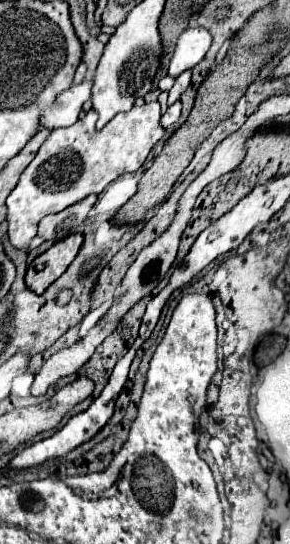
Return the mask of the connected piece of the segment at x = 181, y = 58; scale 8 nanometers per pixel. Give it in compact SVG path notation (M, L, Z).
M188 27L176 43L174 55L172 55L170 65L168 65L168 75L178 77L180 73L184 73L184 71L192 69L194 65L198 65L204 59L210 43L212 43L212 37L206 29Z

